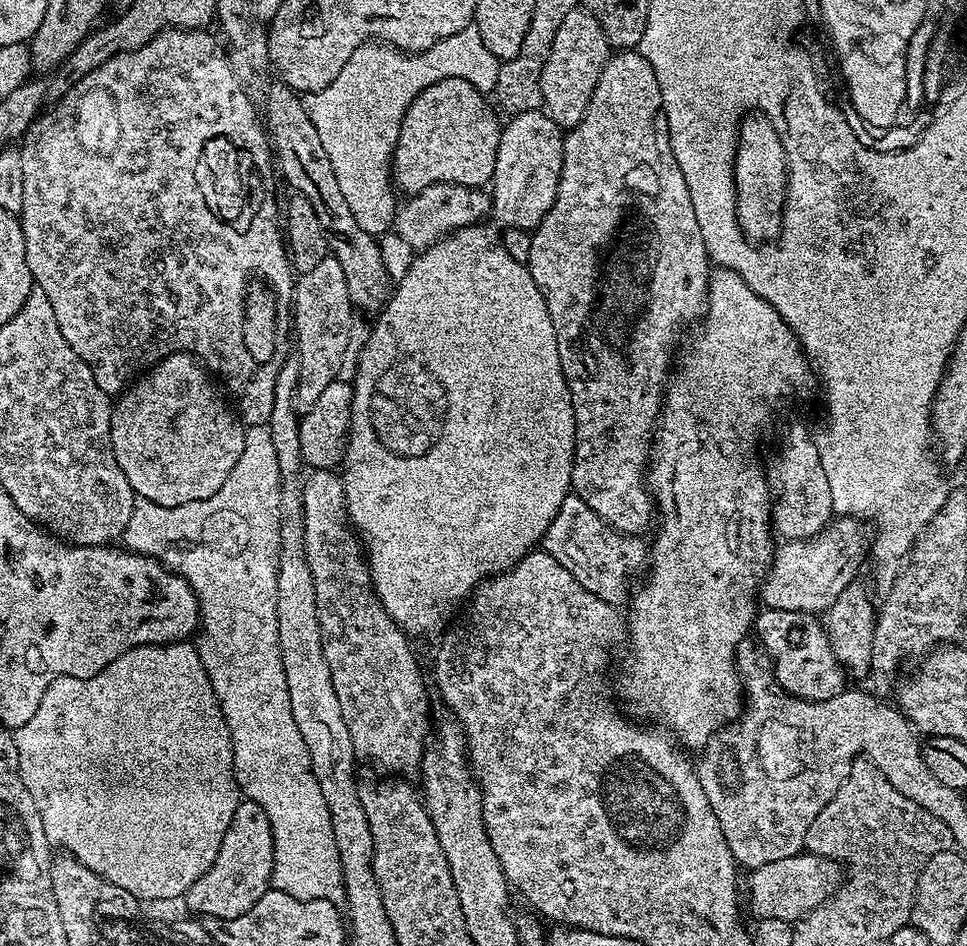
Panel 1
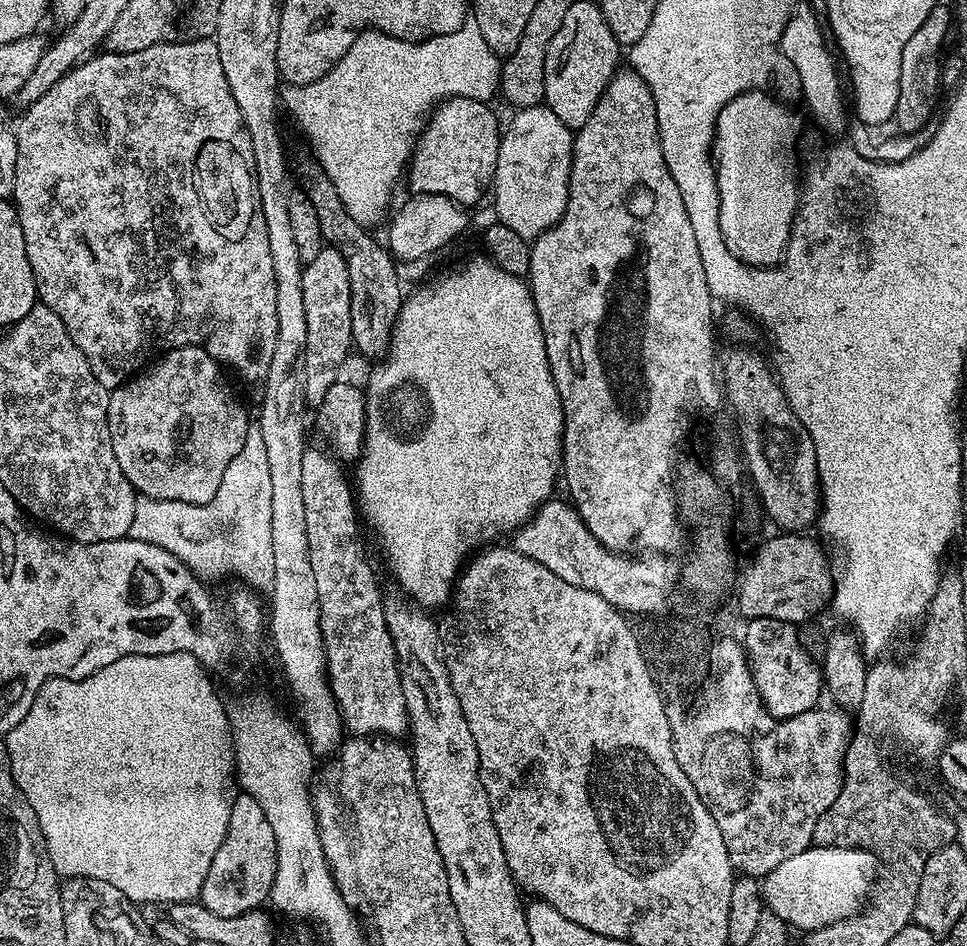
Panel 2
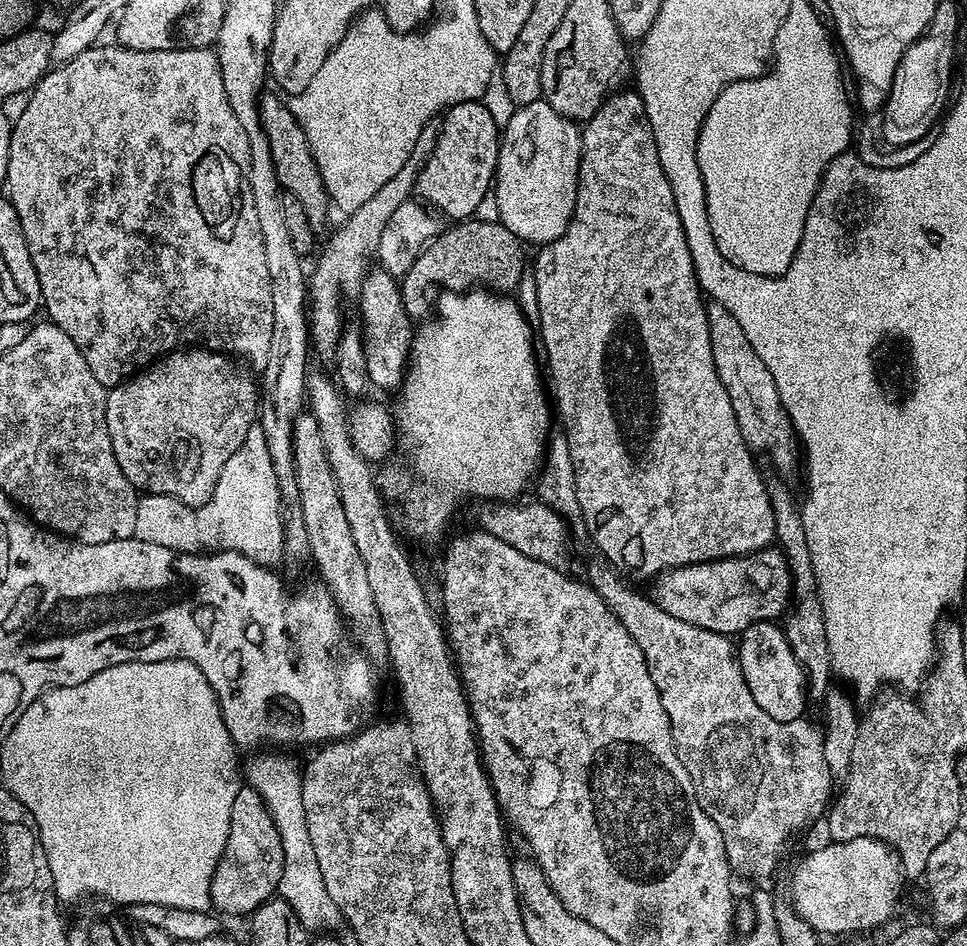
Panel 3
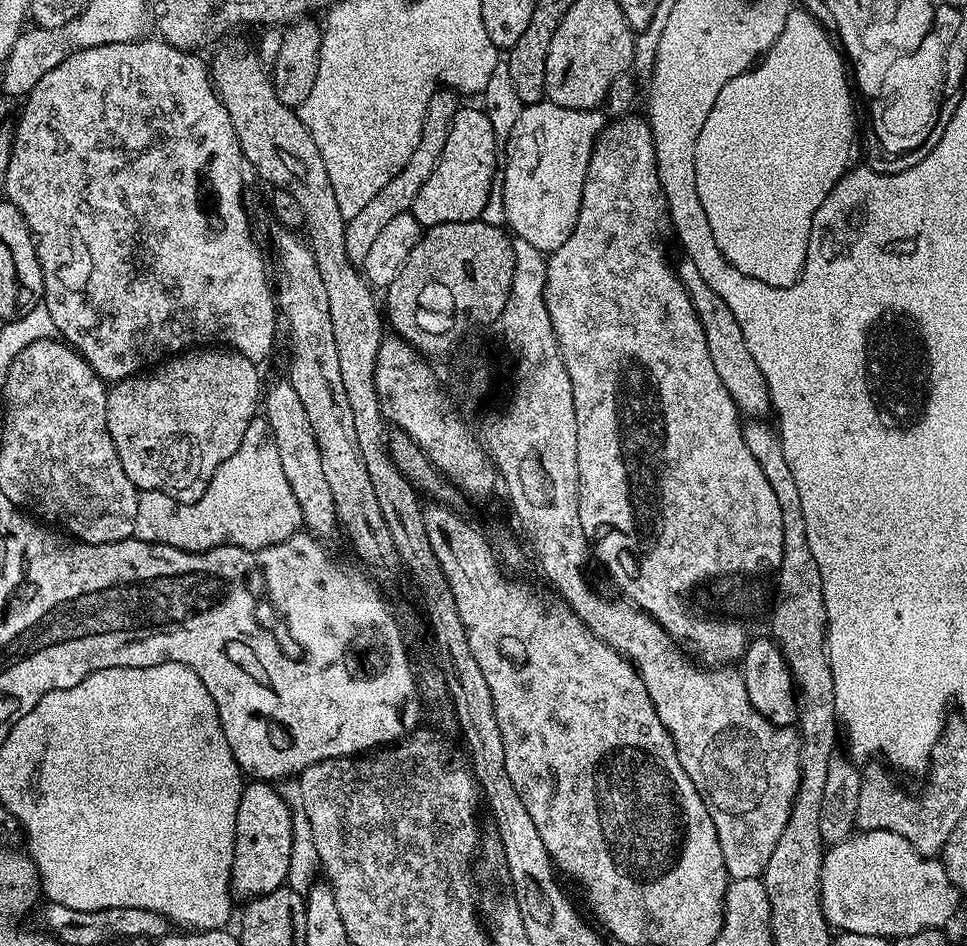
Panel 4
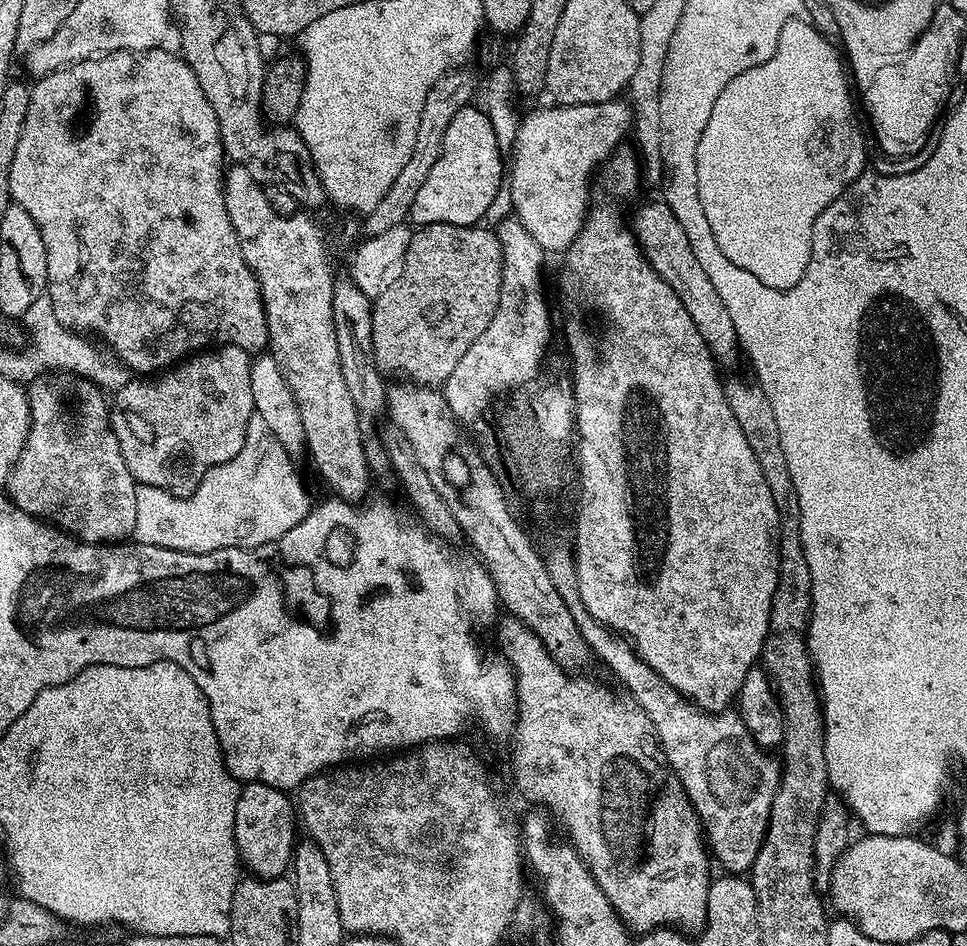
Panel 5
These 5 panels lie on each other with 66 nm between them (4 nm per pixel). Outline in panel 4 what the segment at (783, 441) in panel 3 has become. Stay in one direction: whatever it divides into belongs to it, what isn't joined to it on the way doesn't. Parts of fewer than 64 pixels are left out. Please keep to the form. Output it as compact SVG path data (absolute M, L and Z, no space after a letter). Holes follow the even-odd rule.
M687 258L681 259L681 264L677 263L675 270L682 286L690 294L690 302L694 302L698 320L702 322L702 334L706 334L706 350L710 350L710 362L714 362L714 371L718 373L718 378L722 378L722 386L726 386L741 417L764 418L764 415L769 415L768 383L766 378L762 378L758 362L754 362L750 349L746 347L742 326L738 326L730 306L722 302L722 297L715 290L706 286L706 281L702 279L702 273L694 266L694 262Z

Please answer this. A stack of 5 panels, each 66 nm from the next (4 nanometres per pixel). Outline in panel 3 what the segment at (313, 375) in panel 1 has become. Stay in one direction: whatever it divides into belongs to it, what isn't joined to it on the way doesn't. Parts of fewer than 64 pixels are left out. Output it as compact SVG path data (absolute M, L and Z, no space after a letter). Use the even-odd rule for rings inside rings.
M439 123L426 125L422 134L418 134L418 142L414 142L410 158L406 158L406 166L402 166L402 170L398 170L398 174L394 174L394 178L390 178L390 182L386 182L386 186L382 186L369 201L358 206L358 210L345 215L344 225L329 238L324 253L322 248L315 257L316 269L313 272L311 269L306 280L306 300L310 305L310 336L314 341L314 352L322 359L328 362L335 361L336 351L340 345L340 334L346 328L344 312L340 309L340 303L344 300L344 283L347 280L359 282L364 279L364 273L369 267L368 259L371 261L375 257L378 242L382 242L382 230L386 230L386 222L390 222L394 210L398 210L398 206L402 206L413 195L416 179L424 169L424 164L432 157L439 137Z

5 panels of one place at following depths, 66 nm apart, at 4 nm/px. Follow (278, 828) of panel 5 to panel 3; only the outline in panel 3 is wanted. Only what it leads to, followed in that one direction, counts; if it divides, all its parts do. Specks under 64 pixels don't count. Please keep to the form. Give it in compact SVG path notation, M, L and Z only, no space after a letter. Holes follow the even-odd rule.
M242 786L234 798L234 807L230 809L230 834L226 838L226 850L210 884L212 908L225 917L251 917L256 909L277 895L283 865L282 838L266 802L262 800L262 794Z

